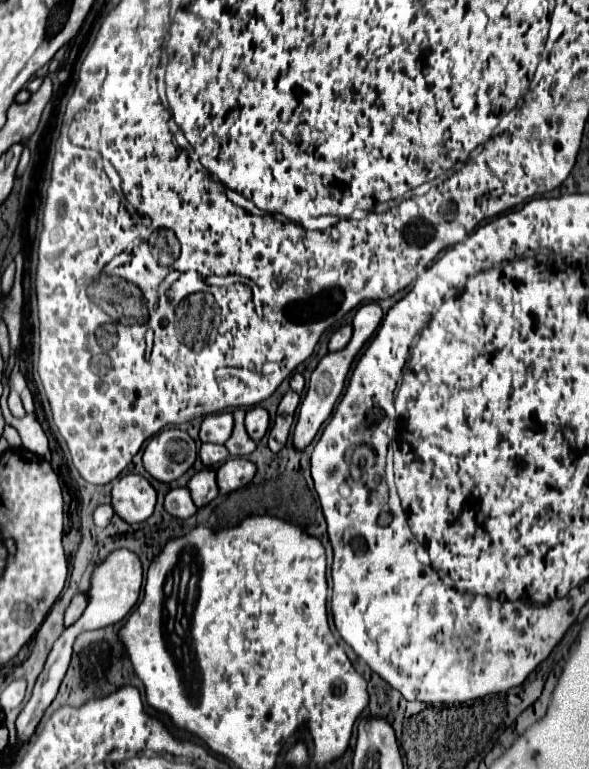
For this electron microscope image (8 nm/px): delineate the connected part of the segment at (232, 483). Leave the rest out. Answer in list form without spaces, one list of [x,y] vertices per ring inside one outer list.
[[[231,458],[217,468],[217,484],[221,494],[229,494],[249,484],[257,472],[257,466],[247,458]]]

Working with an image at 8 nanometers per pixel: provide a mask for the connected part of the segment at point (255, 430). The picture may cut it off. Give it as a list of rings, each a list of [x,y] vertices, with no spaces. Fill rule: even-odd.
[[[261,406],[251,408],[247,412],[247,416],[245,416],[245,426],[247,426],[247,434],[255,442],[259,442],[265,436],[267,428],[269,428],[269,412],[265,408],[261,408]]]

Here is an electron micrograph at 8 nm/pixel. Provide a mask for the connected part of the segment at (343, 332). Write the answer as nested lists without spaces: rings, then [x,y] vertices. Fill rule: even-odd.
[[[349,324],[341,326],[341,328],[331,336],[331,340],[329,340],[329,350],[331,350],[331,352],[341,350],[341,348],[351,340],[351,334],[353,334],[353,330],[351,330]]]

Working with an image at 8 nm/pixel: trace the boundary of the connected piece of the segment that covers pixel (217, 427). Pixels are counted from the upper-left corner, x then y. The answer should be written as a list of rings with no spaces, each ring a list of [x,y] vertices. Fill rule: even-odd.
[[[221,412],[205,416],[201,424],[201,442],[213,442],[213,444],[225,444],[229,440],[229,434],[233,432],[233,414]]]

